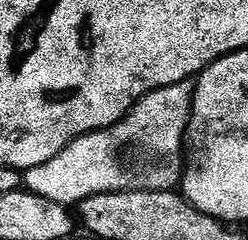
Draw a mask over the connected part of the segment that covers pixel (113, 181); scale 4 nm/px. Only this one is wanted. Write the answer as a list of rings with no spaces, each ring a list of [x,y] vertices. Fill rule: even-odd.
[[[193,80],[181,81],[176,83],[172,87],[164,87],[163,89],[158,89],[155,93],[149,93],[140,98],[134,106],[132,106],[128,112],[119,119],[115,125],[110,125],[106,129],[97,129],[91,133],[85,133],[82,137],[78,137],[72,143],[68,143],[68,147],[64,147],[64,151],[60,151],[60,155],[52,155],[52,159],[48,159],[48,163],[40,163],[40,167],[32,167],[31,169],[25,170],[24,173],[24,185],[27,190],[36,195],[40,195],[40,199],[52,199],[52,203],[60,203],[67,207],[77,206],[79,201],[88,199],[92,195],[104,195],[105,193],[115,193],[121,189],[174,189],[175,186],[179,184],[180,178],[184,172],[184,138],[186,135],[186,124],[190,121],[190,109],[194,106],[194,87],[195,82]],[[125,153],[131,153],[132,156],[137,160],[136,165],[132,165],[131,161],[122,157]]]

